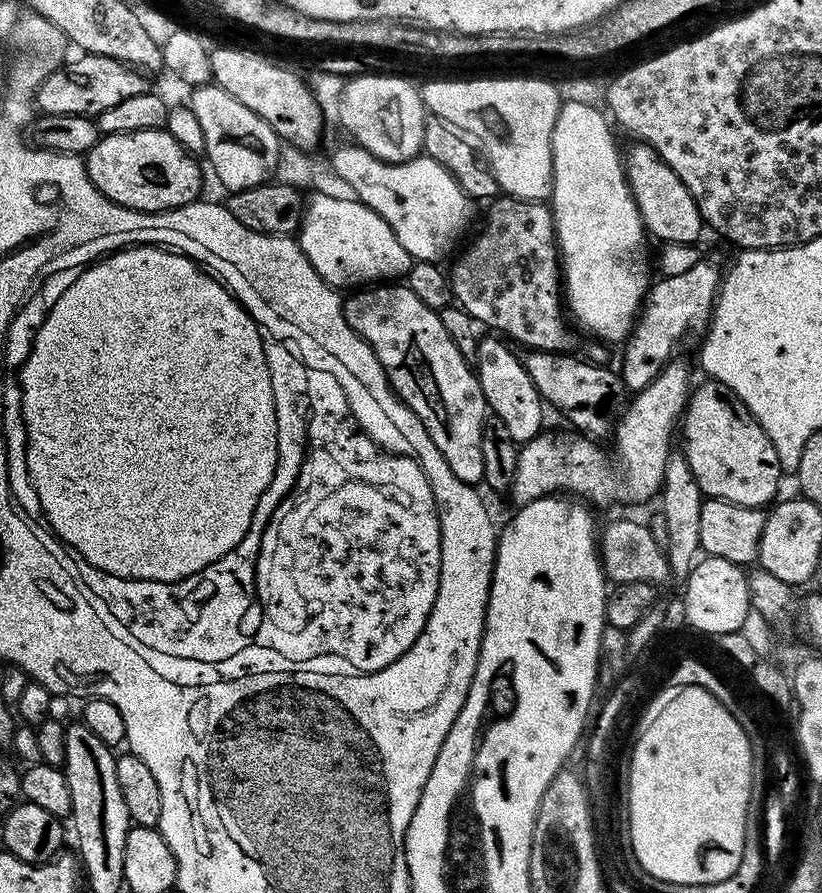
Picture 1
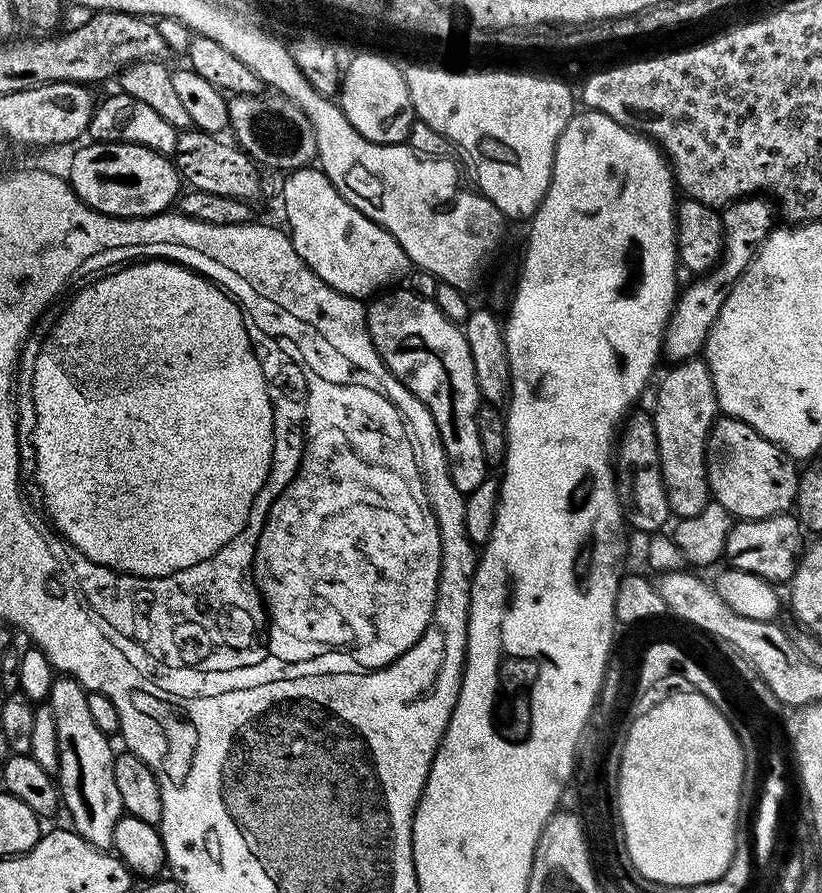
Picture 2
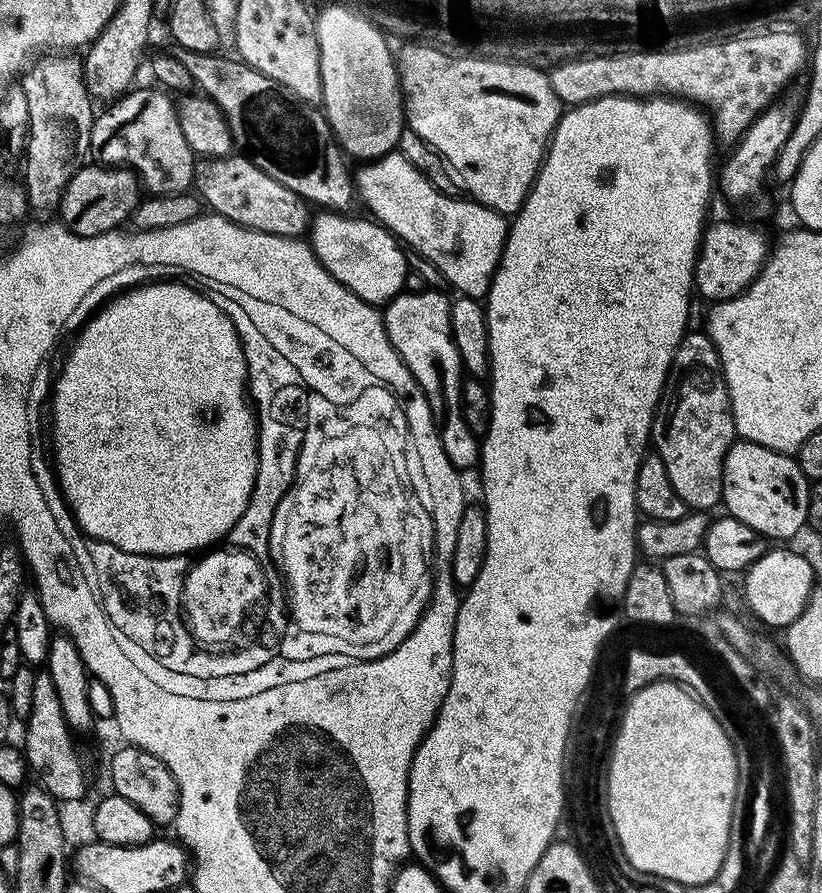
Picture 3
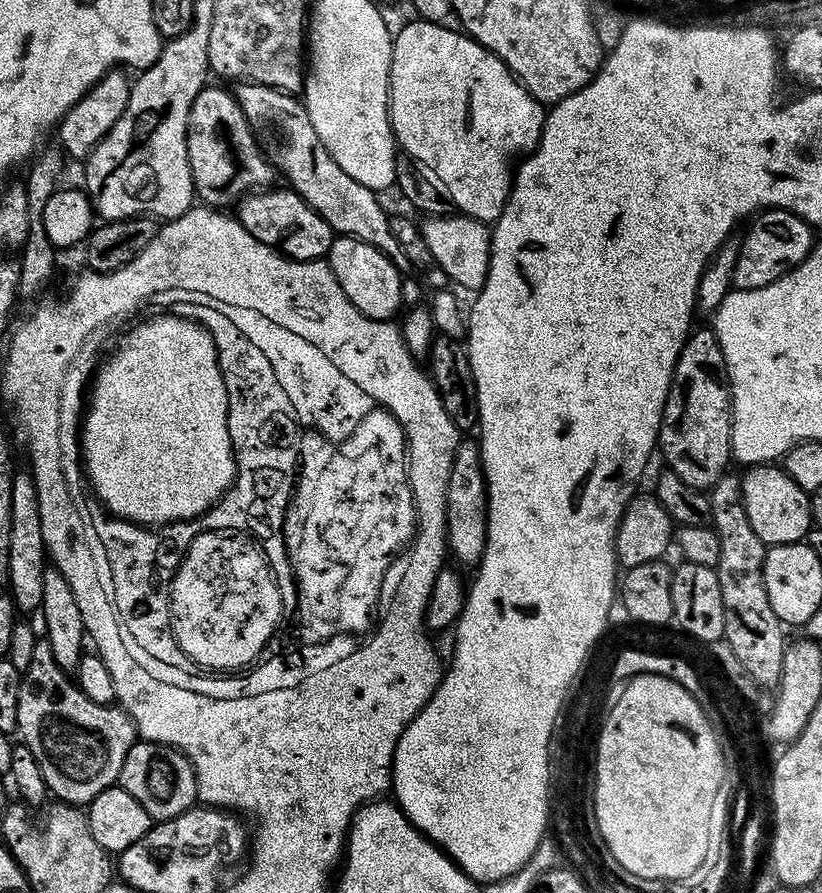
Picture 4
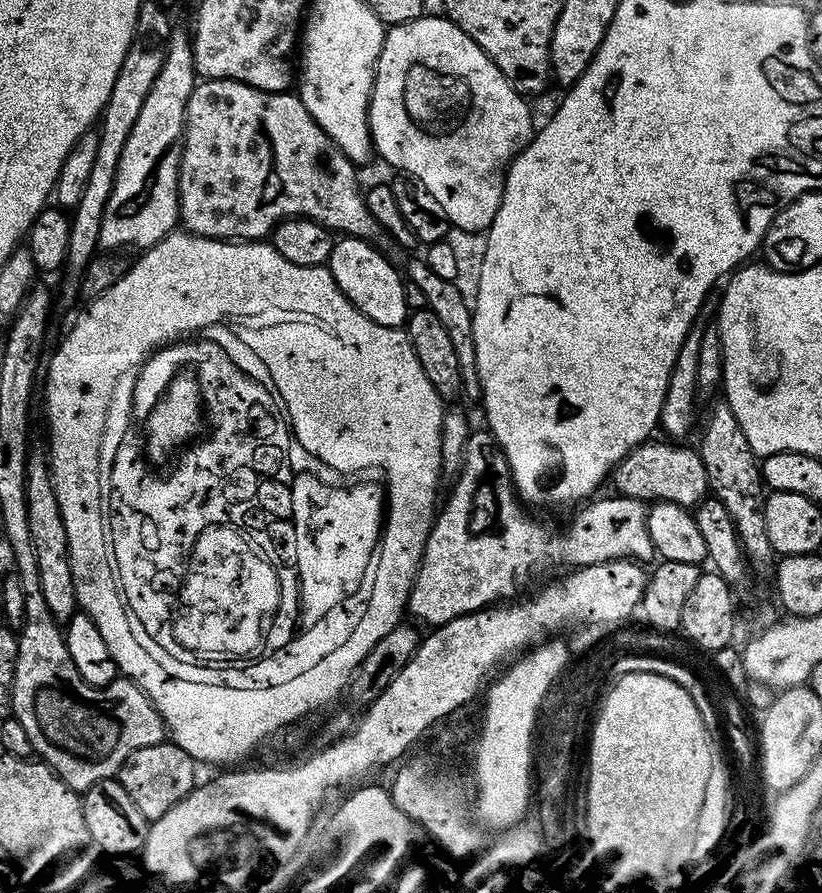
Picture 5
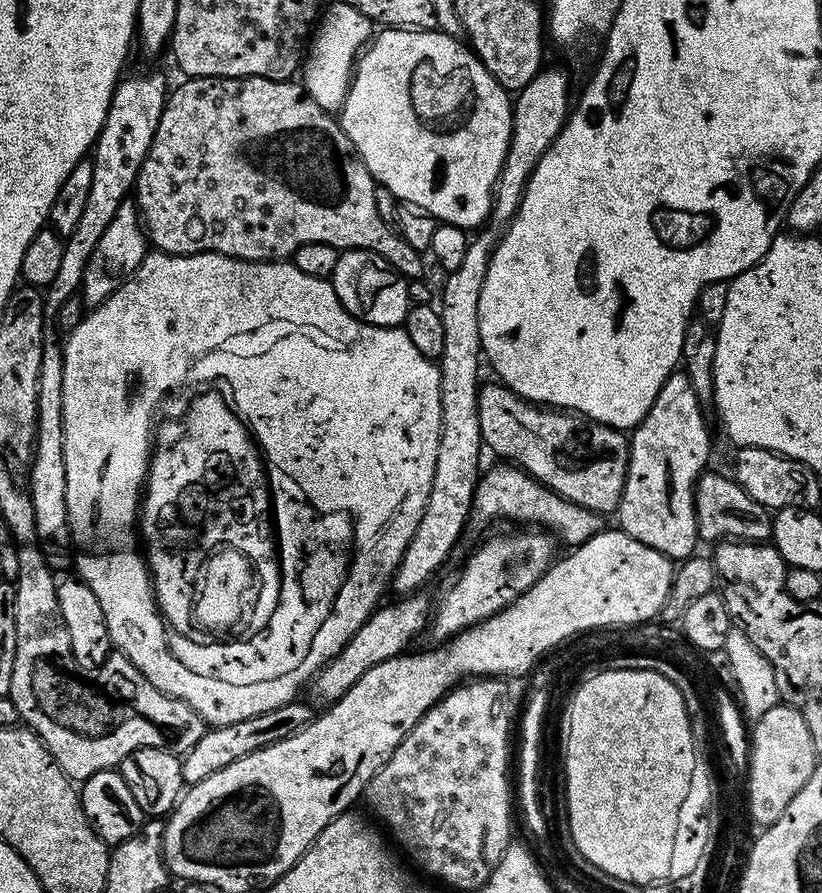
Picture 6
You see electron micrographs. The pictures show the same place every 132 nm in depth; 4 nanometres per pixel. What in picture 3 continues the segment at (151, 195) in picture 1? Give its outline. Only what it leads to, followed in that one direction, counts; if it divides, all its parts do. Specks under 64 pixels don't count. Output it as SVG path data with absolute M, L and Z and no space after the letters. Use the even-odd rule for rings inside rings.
M81 166L70 178L60 199L58 216L62 223L79 236L97 236L115 232L131 217L142 199L142 185L135 172L123 166Z

